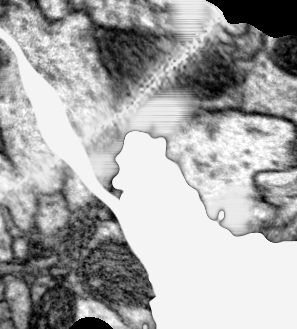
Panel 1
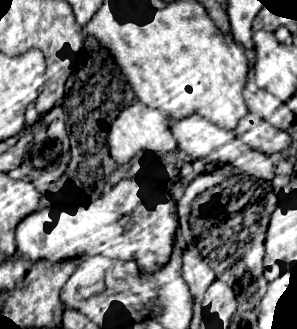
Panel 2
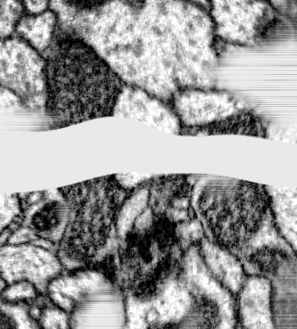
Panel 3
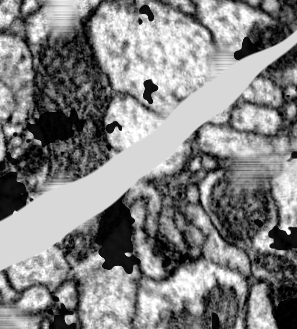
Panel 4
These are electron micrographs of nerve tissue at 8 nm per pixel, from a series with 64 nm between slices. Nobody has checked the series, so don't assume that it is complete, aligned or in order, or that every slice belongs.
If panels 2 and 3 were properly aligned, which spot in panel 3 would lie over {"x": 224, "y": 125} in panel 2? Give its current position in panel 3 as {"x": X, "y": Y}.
{"x": 198, "y": 82}

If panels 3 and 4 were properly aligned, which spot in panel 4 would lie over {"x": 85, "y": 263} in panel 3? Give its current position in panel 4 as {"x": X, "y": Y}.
{"x": 92, "y": 252}

